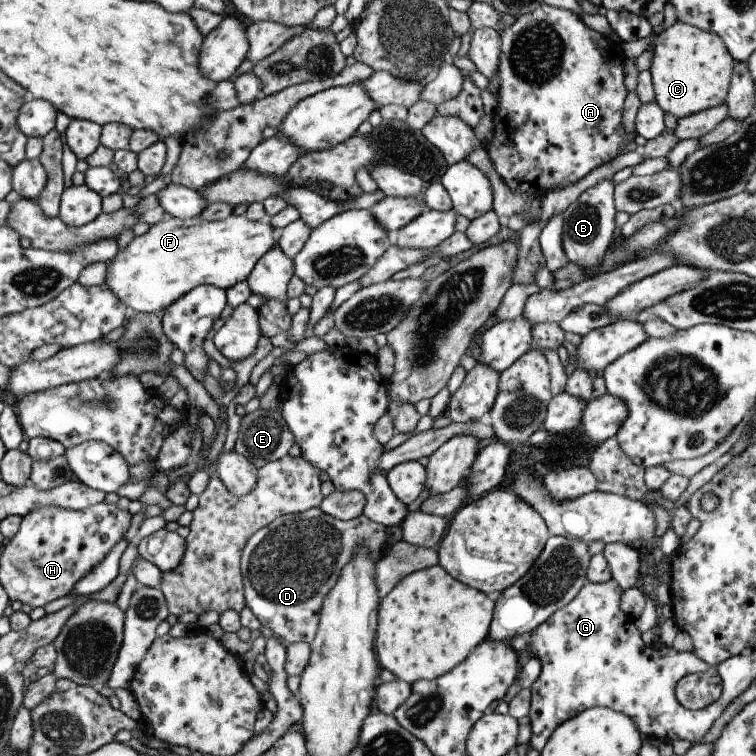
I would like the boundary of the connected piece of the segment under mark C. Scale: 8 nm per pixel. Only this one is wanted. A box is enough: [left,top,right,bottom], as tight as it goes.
[650,22,735,119]

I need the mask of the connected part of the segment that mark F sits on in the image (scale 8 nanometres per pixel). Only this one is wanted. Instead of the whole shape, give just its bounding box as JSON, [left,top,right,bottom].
[104,213,277,314]

